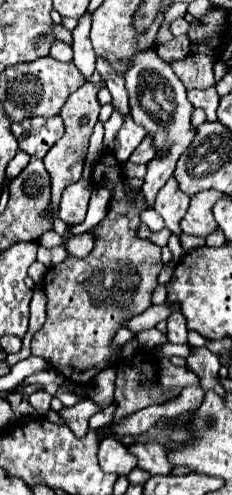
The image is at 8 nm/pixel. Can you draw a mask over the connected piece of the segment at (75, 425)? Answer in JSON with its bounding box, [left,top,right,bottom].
[60,400,99,438]

